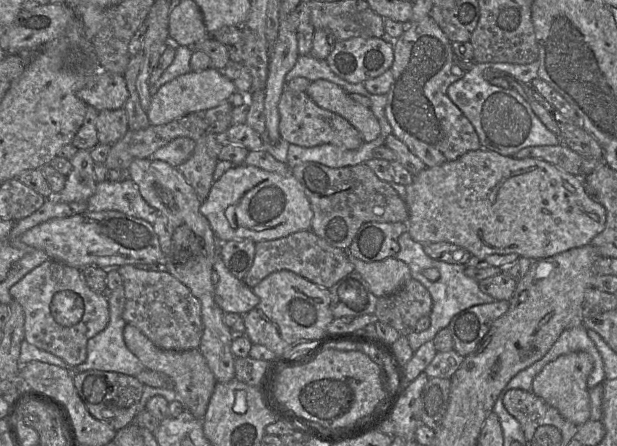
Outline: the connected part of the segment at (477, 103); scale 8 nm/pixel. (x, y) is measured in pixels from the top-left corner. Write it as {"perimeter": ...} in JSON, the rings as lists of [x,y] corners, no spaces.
{"perimeter":[[[539,58],[530,64],[473,62],[471,69],[465,72],[463,78],[448,87],[447,94],[449,98],[475,128],[482,149],[513,157],[515,153],[526,147],[561,144],[561,138],[556,136],[541,122],[530,105],[517,91],[492,85],[483,76],[485,70],[496,69],[514,76],[525,84],[531,85],[531,82],[538,78],[539,66]]]}

